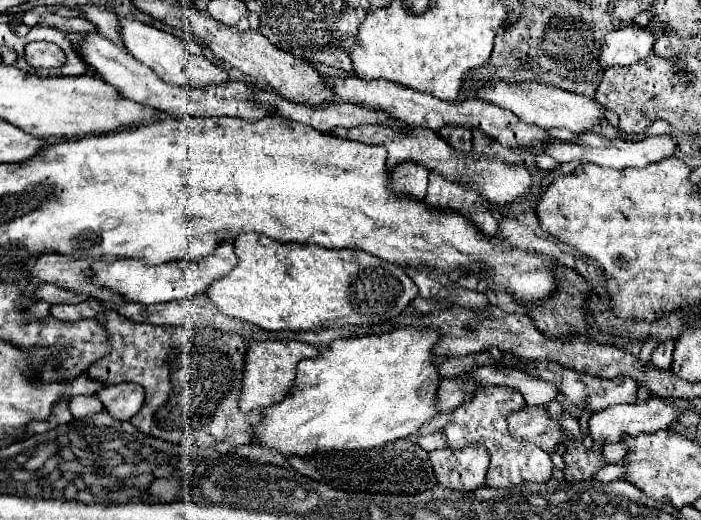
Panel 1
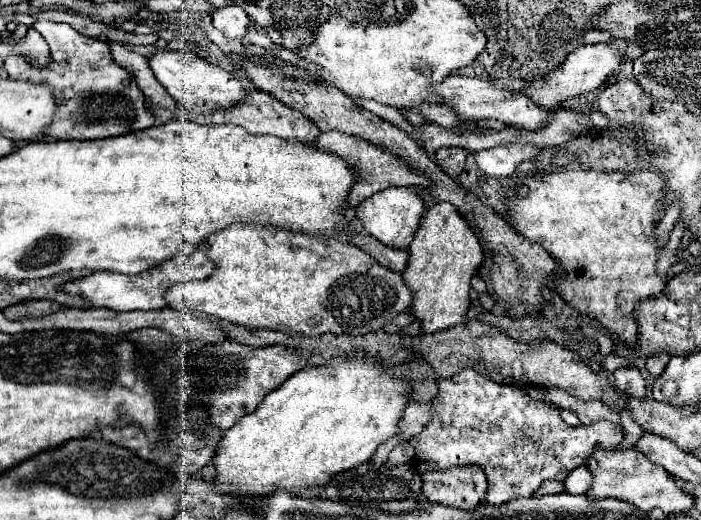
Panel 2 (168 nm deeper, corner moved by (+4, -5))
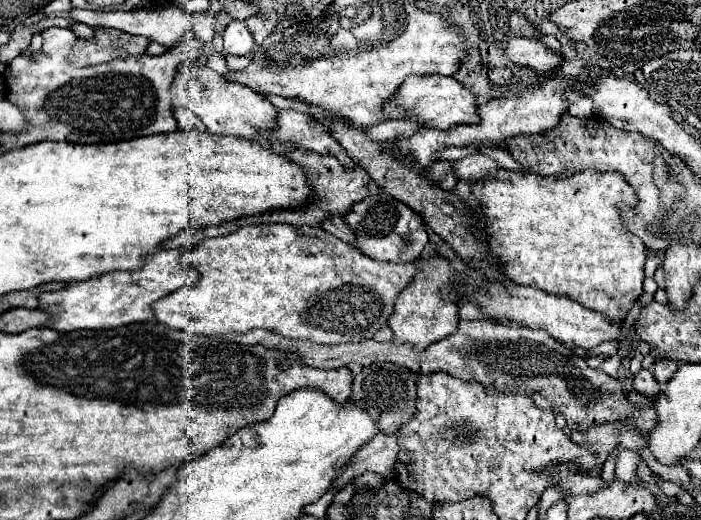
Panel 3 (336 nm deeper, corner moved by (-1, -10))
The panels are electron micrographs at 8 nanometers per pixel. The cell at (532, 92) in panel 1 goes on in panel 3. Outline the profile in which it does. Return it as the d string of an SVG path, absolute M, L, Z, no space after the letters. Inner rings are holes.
M409 75L397 93L385 103L385 111L401 109L407 119L415 119L427 129L447 131L455 125L473 125L477 123L477 105L471 91L461 87L453 77L441 75Z

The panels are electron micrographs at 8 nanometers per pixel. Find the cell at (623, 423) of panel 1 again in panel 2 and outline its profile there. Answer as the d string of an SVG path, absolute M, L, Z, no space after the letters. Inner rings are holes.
M464 368L452 378L438 378L438 396L436 396L436 414L432 422L416 434L410 444L416 450L416 458L422 463L430 464L430 468L450 468L458 464L478 464L484 468L488 478L486 500L490 504L504 504L514 498L532 496L544 480L566 480L576 466L588 462L594 454L596 446L616 448L624 440L622 428L618 428L610 420L596 420L588 426L580 424L576 428L568 426L560 418L560 410L546 402L532 402L518 386L498 384L486 376L480 376L472 368Z

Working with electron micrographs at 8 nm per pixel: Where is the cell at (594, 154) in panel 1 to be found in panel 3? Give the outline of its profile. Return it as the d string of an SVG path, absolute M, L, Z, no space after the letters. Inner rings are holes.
M483 153L453 161L451 165L451 171L457 175L457 179L465 179L465 181L477 181L477 179L483 179L483 175L489 177L497 173L497 169L499 165Z

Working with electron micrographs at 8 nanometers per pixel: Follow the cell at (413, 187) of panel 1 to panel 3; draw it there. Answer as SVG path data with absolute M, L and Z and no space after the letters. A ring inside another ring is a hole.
M387 193L365 197L353 203L353 207L347 209L343 219L355 235L355 247L369 259L387 263L411 263L419 259L423 247L429 241L427 227L421 215L417 215L413 209L409 209Z

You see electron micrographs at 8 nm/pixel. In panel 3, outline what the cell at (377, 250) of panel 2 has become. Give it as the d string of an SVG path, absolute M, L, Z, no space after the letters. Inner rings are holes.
M335 215L335 217L325 217L323 223L321 223L323 229L327 229L331 235L335 235L337 239L345 241L345 243L351 243L353 245L353 235L349 231L349 227L345 225L343 217L341 215Z

